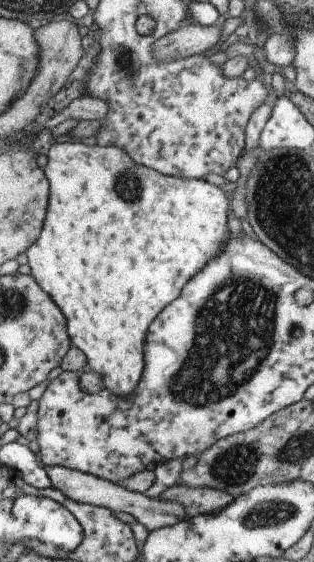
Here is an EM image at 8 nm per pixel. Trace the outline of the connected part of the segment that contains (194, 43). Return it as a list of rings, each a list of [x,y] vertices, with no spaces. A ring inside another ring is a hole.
[[[186,22],[176,31],[153,43],[154,57],[158,61],[169,57],[188,57],[196,53],[210,51],[221,36],[221,28],[216,25],[196,25]]]

